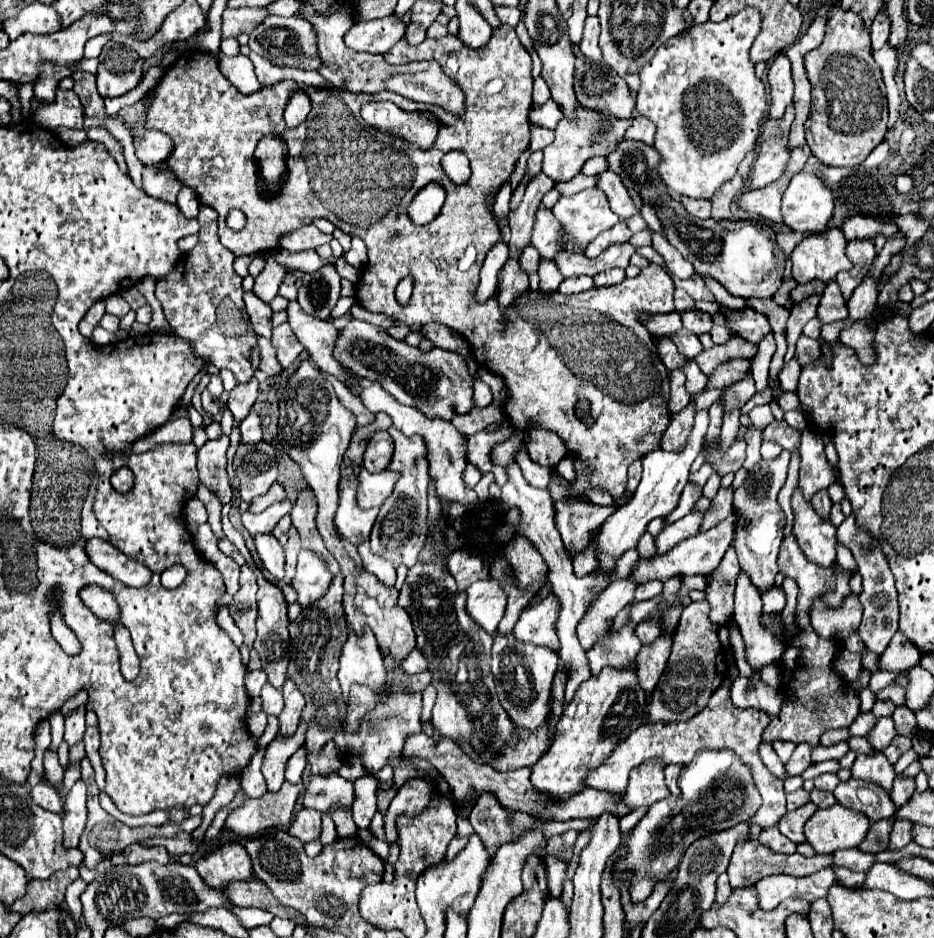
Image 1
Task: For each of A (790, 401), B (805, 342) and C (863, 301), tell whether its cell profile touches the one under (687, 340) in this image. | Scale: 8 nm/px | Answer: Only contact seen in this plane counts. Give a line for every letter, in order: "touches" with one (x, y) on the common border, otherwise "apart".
A: apart
B: apart
C: apart

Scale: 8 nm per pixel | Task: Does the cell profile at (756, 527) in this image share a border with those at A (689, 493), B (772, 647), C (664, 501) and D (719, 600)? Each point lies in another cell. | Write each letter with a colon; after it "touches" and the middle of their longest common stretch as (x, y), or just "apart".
A: apart
B: touches (750, 580)
C: apart
D: touches (737, 557)

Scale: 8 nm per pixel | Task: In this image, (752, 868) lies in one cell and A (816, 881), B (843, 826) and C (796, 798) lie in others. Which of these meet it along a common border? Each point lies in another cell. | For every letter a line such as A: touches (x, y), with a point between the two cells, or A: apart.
A: touches (763, 877)
B: touches (823, 854)
C: apart

